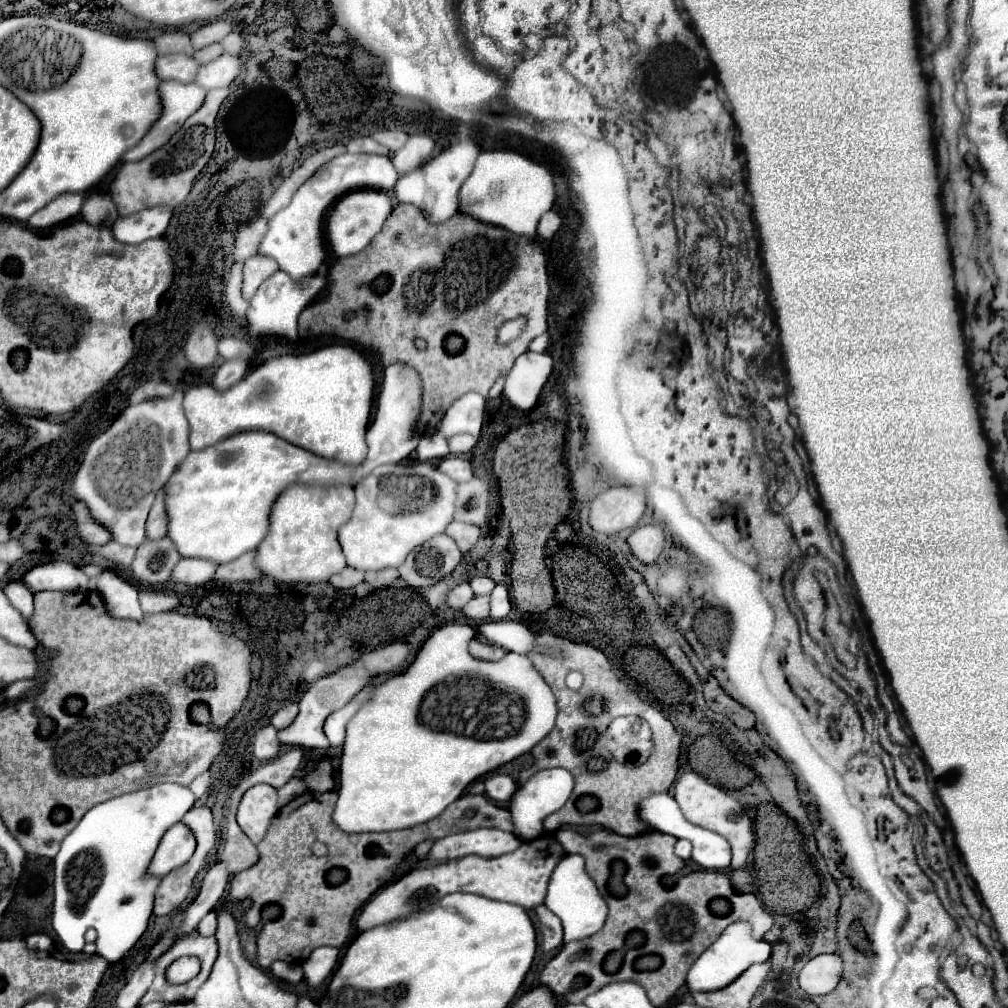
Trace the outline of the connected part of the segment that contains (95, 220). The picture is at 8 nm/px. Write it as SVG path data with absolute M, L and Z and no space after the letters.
M89 194L83 204L81 216L91 226L109 226L115 222L117 210L109 194Z

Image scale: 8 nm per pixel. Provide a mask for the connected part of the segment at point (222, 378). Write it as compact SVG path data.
M233 358L233 360L225 360L215 376L213 376L213 386L217 390L227 390L231 388L235 382L239 382L245 374L247 374L247 368L249 368L249 360L247 358Z

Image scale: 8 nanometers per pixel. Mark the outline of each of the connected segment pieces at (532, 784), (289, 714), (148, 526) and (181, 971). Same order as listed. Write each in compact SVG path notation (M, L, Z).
M549 768L549 770L539 770L535 776L531 776L525 784L519 786L519 790L513 794L511 800L511 814L513 814L513 824L515 824L515 834L519 838L537 838L543 834L543 820L559 810L567 798L571 796L573 790L573 776L565 768Z
M289 702L289 704L285 704L283 708L279 708L279 710L273 714L271 724L273 724L277 730L281 730L281 728L289 726L295 716L297 716L297 702Z
M163 492L157 494L149 518L145 522L145 530L147 530L147 538L163 538L167 534L167 514L165 514L165 504L163 504Z
M185 956L185 958L179 958L175 960L167 972L165 972L165 978L169 984L185 984L189 982L191 978L195 978L199 974L199 958L195 956Z

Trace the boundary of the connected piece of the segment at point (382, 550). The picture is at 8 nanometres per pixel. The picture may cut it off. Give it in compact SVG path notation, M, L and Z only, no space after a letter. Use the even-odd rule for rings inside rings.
M431 462L377 466L355 486L355 494L357 504L351 520L339 528L339 544L347 566L365 572L397 568L413 548L443 534L455 512L455 482Z

